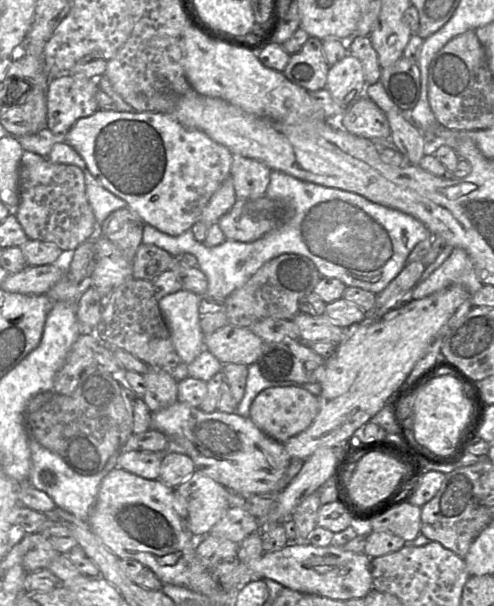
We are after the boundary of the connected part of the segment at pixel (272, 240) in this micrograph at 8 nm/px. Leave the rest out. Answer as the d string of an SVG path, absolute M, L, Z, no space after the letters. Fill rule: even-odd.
M279 170L271 171L265 195L284 205L285 220L253 242L226 239L217 246L207 247L204 243L198 242L190 230L179 236L170 236L145 224L142 244L160 247L173 257L179 257L184 253L194 255L198 268L208 281L207 291L203 296L225 300L233 291L242 287L263 264L286 253L308 257L322 277L336 278L346 286L359 287L378 294L401 272L411 251L423 241L417 239L417 235L421 234L421 229L425 225L409 214L372 202L360 194L304 181Z

